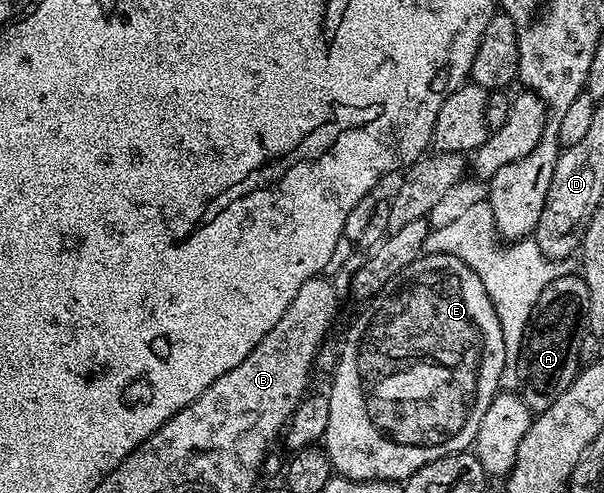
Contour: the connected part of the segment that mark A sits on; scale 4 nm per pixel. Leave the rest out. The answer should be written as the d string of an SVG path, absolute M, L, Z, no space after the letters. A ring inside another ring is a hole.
M557 274L556 279L542 289L542 297L538 297L536 307L526 321L528 332L516 359L516 371L520 374L518 391L533 412L539 413L554 405L554 401L558 401L561 393L576 379L577 371L581 370L582 324L587 313L588 290L586 281L579 274Z

